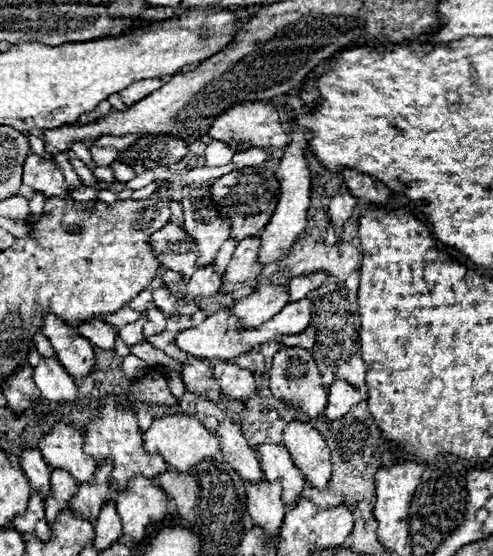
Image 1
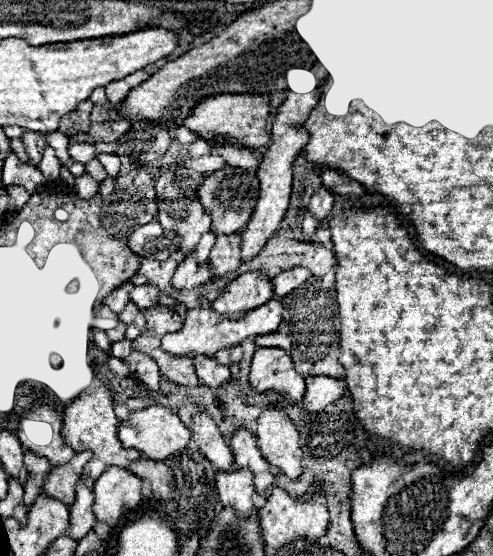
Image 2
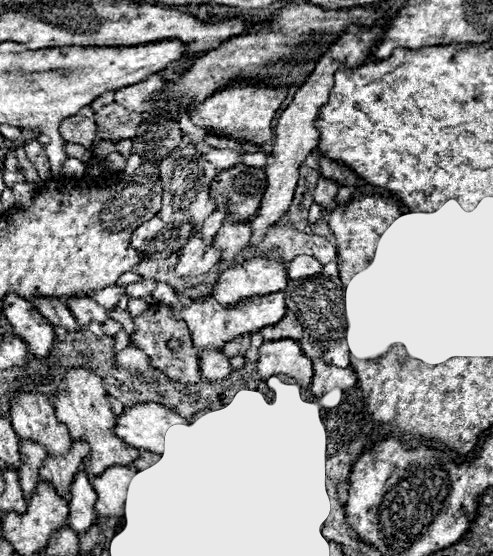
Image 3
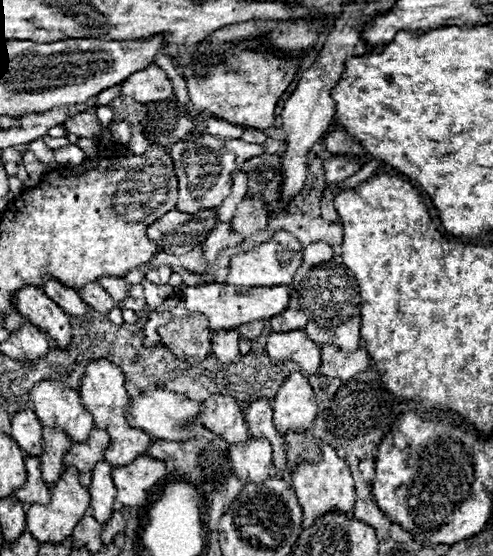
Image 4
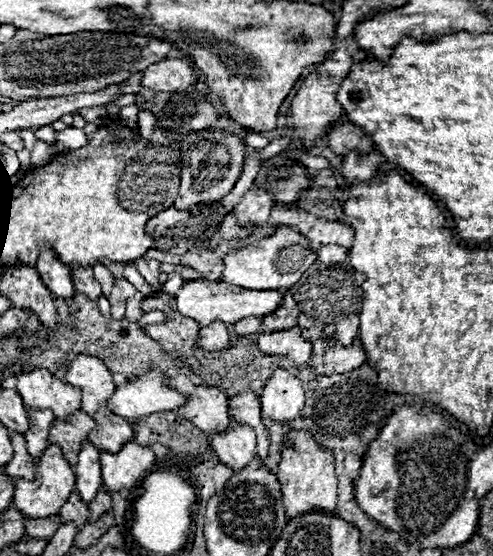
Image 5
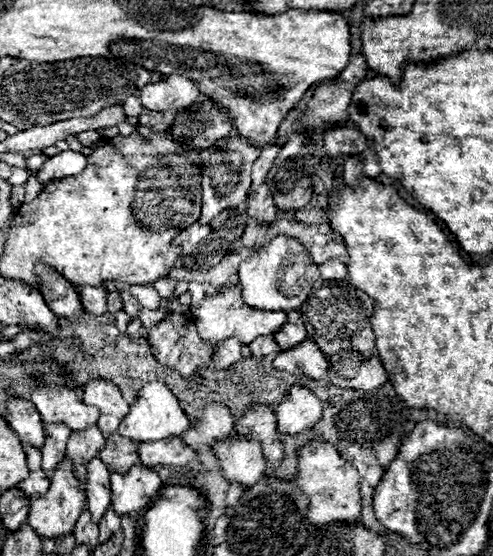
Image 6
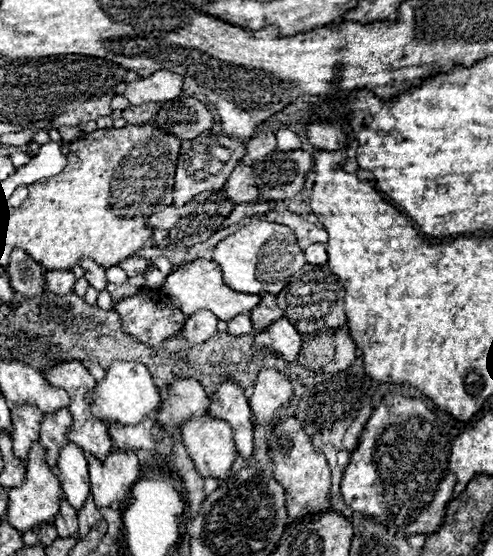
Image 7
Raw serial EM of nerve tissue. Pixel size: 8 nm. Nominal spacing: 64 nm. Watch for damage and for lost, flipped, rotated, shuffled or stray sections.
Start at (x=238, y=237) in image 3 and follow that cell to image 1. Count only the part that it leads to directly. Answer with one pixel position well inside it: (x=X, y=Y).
(x=244, y=268)

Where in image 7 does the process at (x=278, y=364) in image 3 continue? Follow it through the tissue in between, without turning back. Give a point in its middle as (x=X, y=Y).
(x=282, y=337)

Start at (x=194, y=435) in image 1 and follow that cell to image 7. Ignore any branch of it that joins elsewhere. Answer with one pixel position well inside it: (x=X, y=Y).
(x=127, y=394)

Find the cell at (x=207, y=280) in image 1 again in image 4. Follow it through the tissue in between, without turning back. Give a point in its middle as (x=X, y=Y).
(x=223, y=238)

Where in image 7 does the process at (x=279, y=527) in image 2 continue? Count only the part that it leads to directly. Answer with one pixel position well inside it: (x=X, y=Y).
(x=304, y=470)

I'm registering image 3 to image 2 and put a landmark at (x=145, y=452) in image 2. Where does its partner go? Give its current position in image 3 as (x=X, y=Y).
(x=150, y=453)

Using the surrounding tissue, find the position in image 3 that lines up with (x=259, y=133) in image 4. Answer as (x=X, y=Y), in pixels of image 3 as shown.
(x=253, y=144)

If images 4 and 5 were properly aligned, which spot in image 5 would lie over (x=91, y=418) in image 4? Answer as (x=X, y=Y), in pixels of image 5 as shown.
(x=79, y=411)

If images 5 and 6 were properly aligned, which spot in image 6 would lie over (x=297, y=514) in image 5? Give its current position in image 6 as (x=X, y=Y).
(x=318, y=528)

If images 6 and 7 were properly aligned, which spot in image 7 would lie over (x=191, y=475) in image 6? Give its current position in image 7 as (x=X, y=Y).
(x=167, y=469)

